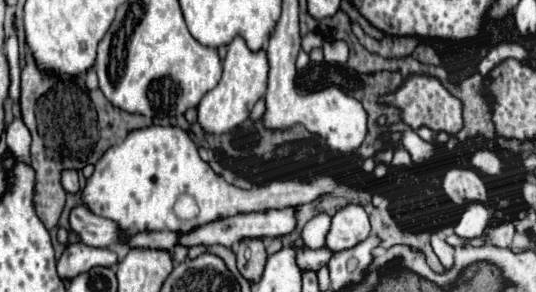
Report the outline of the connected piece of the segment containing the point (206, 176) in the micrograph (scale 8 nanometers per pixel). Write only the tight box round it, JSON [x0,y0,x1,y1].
[80,126,336,236]

